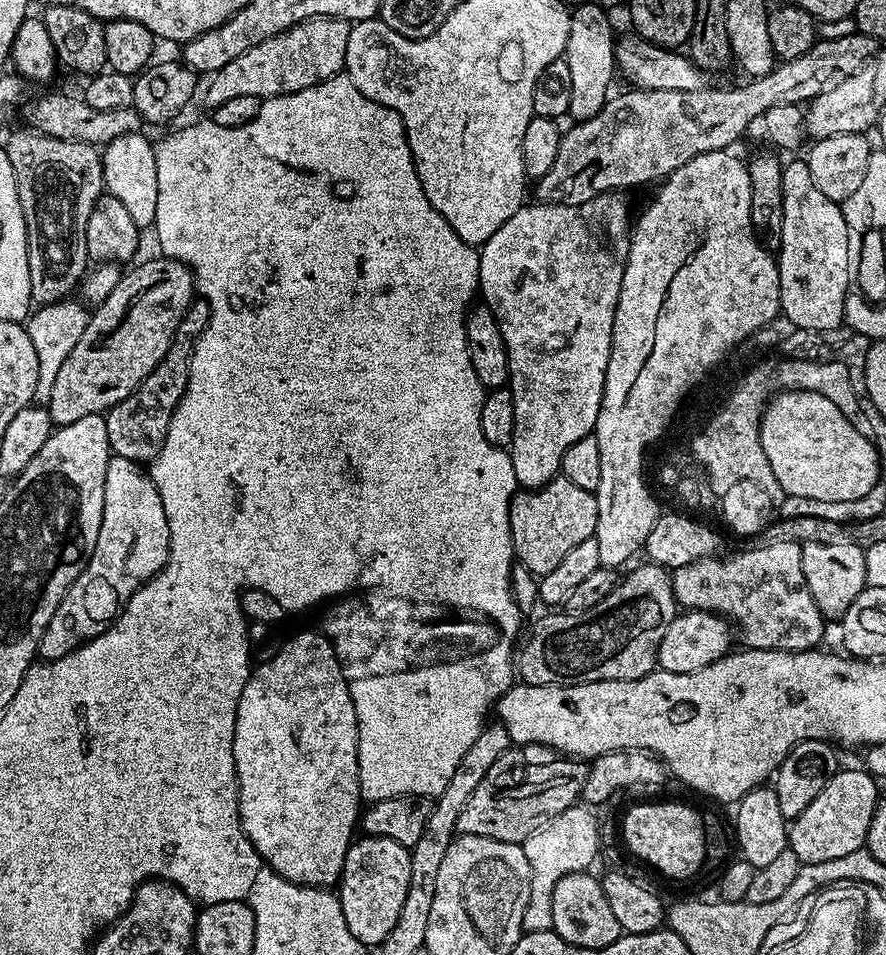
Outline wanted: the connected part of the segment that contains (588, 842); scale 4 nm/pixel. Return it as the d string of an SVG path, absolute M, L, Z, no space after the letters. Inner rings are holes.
M591 807L567 808L558 818L542 826L530 838L524 840L526 862L530 862L530 902L526 902L526 914L522 914L524 932L547 932L552 927L552 899L554 886L566 878L566 874L587 872L600 852L600 824Z

